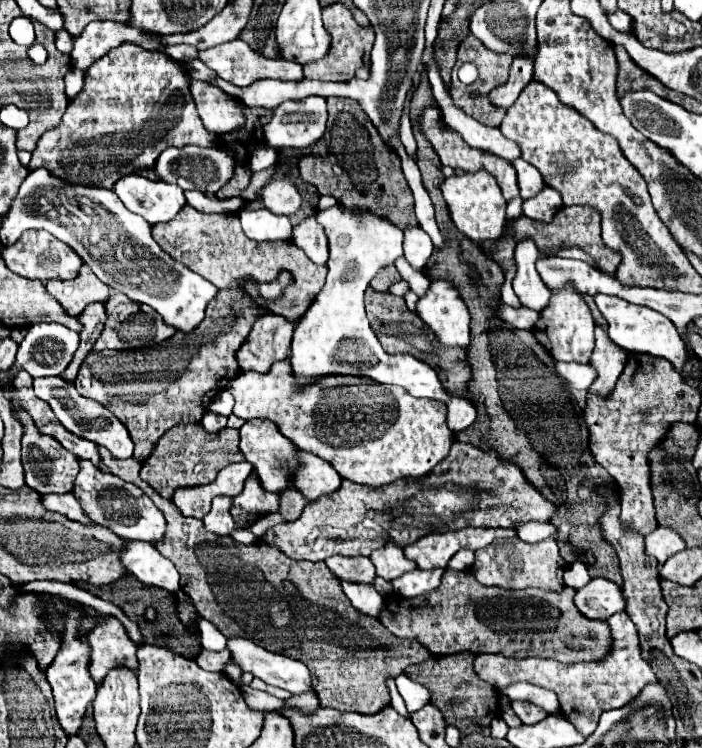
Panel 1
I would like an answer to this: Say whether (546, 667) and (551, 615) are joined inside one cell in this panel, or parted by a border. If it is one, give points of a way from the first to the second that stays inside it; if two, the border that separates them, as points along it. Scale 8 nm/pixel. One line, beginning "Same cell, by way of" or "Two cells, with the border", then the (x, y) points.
Two cells, with the border (493, 654), (501, 654), (502, 656), (511, 659), (531, 657), (553, 658), (555, 661), (562, 662), (563, 665), (574, 665), (578, 662), (602, 660)

